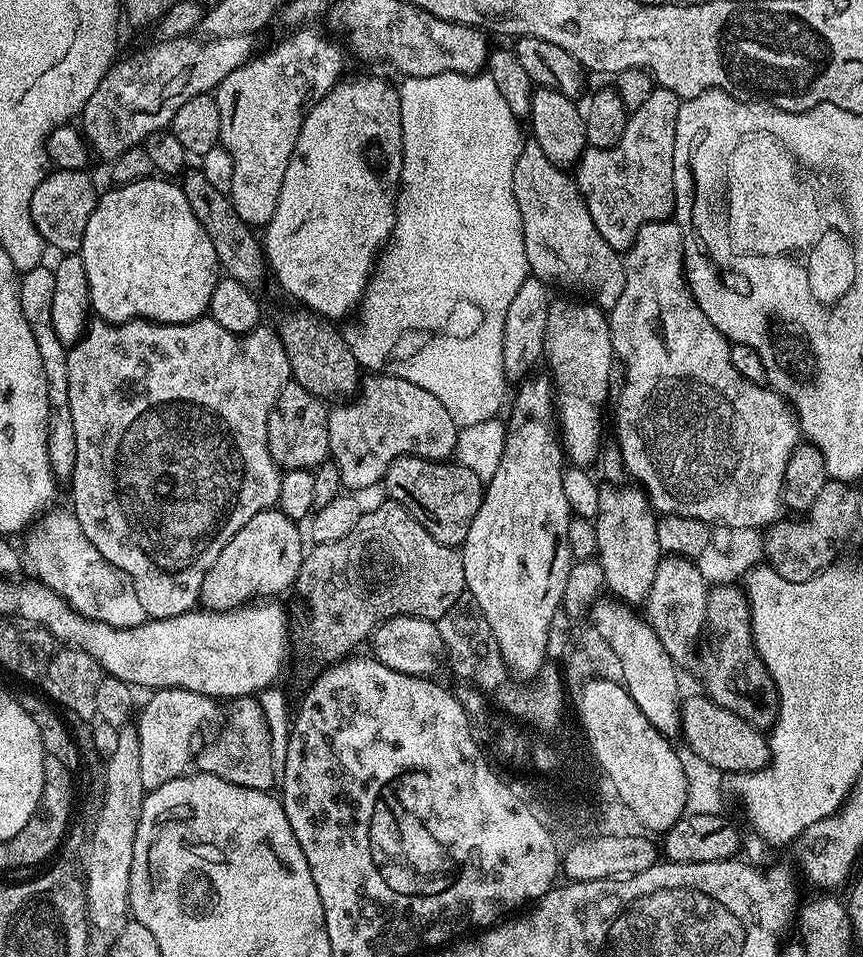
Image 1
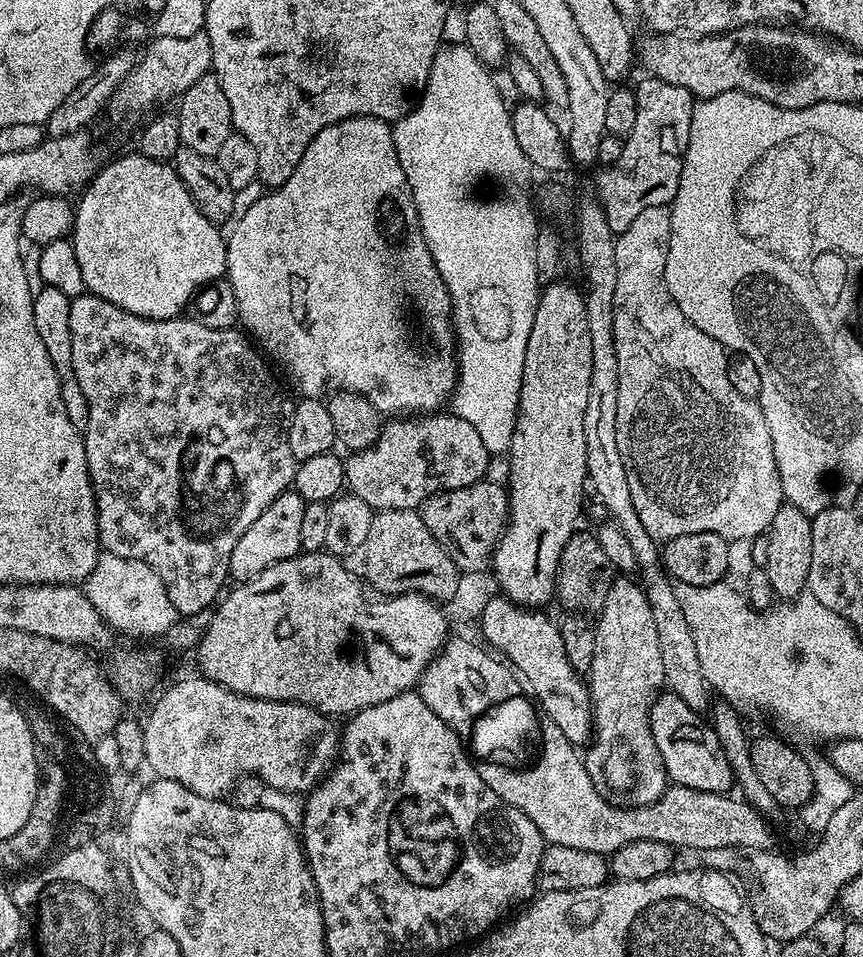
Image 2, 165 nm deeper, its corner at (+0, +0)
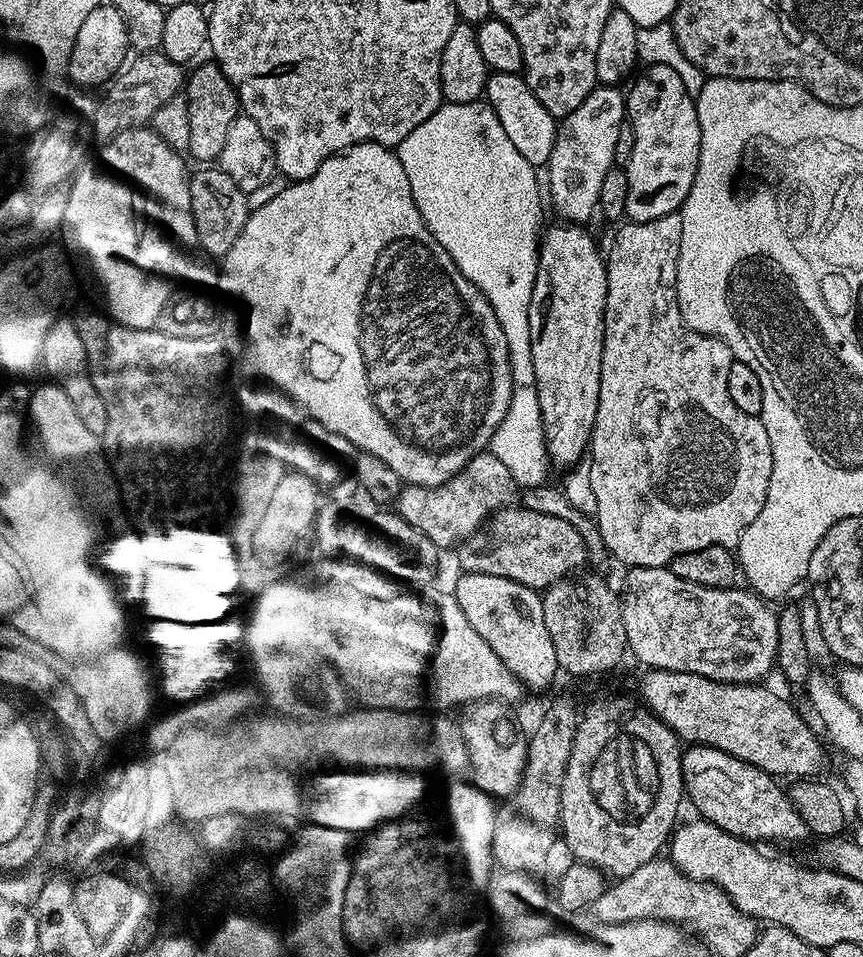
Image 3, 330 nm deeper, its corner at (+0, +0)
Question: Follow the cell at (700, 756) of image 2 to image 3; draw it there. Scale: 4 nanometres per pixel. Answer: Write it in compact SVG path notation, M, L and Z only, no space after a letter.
M705 744L685 747L680 765L687 799L692 799L693 806L700 811L697 813L731 836L749 842L781 840L784 844L796 844L799 840L809 839L806 822L798 810L794 810L787 791L776 785L779 784L777 777Z

